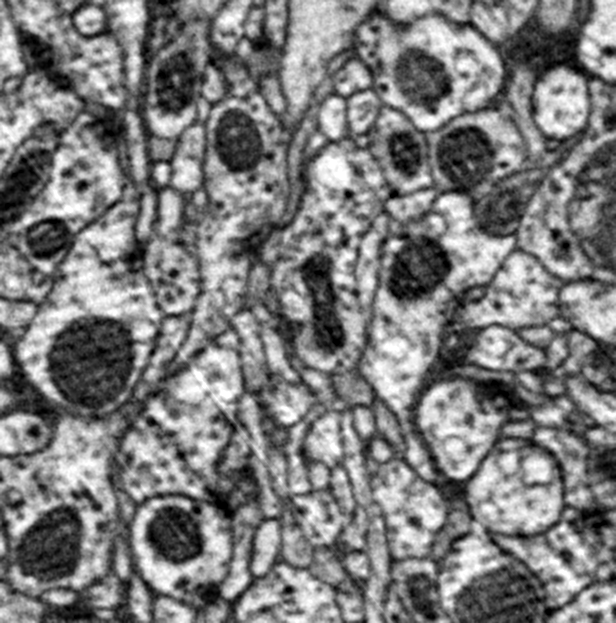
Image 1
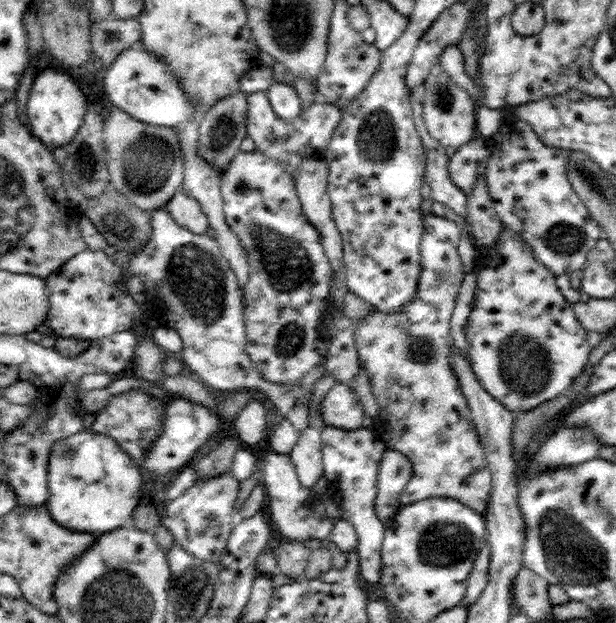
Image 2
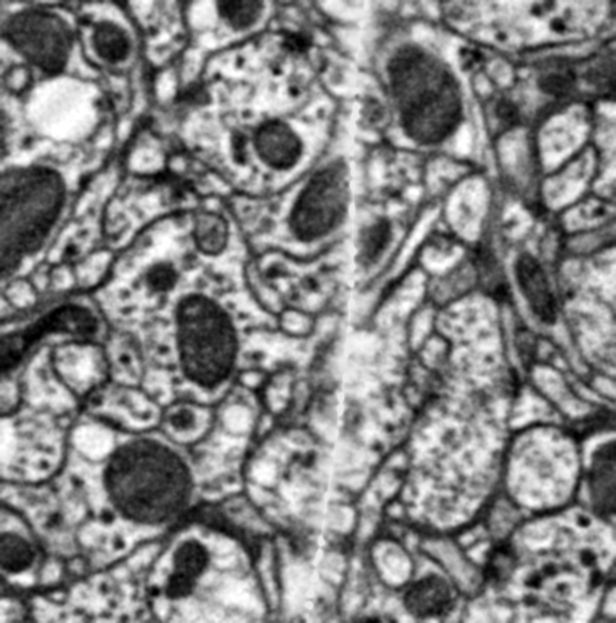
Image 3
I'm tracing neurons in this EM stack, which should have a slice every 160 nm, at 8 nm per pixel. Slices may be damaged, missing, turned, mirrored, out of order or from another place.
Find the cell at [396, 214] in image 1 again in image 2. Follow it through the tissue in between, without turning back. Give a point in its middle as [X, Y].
[185, 210]

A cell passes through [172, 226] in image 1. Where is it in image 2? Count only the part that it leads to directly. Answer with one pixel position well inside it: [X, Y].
[424, 414]

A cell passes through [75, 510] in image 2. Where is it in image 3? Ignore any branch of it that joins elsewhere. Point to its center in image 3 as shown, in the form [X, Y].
[542, 470]

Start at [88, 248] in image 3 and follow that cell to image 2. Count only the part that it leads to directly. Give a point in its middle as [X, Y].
[528, 182]

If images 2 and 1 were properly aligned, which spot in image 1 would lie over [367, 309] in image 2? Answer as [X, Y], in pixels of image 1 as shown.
[248, 309]

